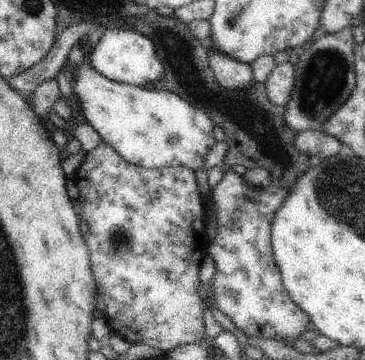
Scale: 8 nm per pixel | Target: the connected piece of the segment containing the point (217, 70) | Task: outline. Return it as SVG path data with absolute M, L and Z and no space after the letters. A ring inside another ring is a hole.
M209 36L204 41L206 47L209 67L215 73L217 81L223 87L229 89L237 89L237 87L245 87L254 80L251 66L248 63L239 61L236 57L224 54L216 50L209 41Z

